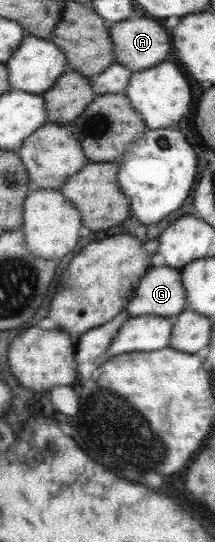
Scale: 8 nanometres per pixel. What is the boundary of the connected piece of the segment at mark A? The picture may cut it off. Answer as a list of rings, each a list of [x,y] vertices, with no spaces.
[[[134,18],[115,22],[108,31],[114,62],[132,73],[162,62],[170,52],[166,30],[152,20]]]

